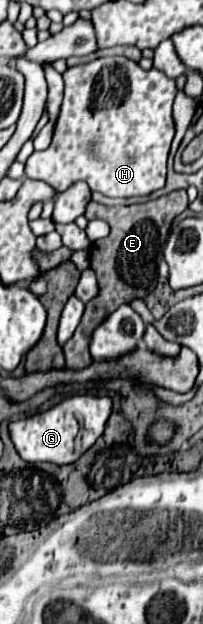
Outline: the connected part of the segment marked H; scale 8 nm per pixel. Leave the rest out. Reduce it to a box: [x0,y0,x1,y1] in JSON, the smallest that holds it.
[26,57,176,197]

